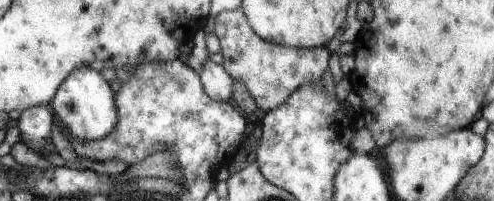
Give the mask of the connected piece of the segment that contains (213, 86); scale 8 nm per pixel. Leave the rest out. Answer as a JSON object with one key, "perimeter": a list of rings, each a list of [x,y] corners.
{"perimeter":[[[207,59],[201,74],[202,85],[209,98],[215,99],[215,102],[229,102],[233,98],[234,80],[225,72],[223,65],[215,64]]]}

